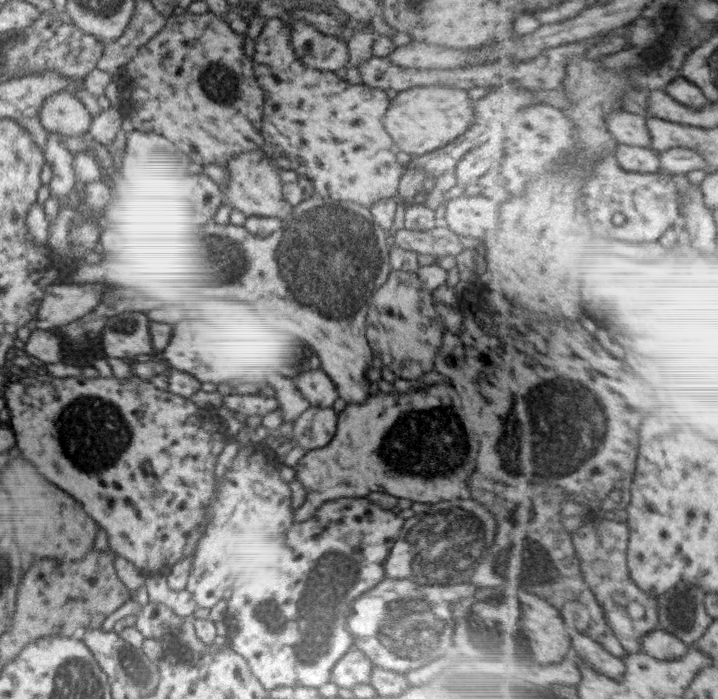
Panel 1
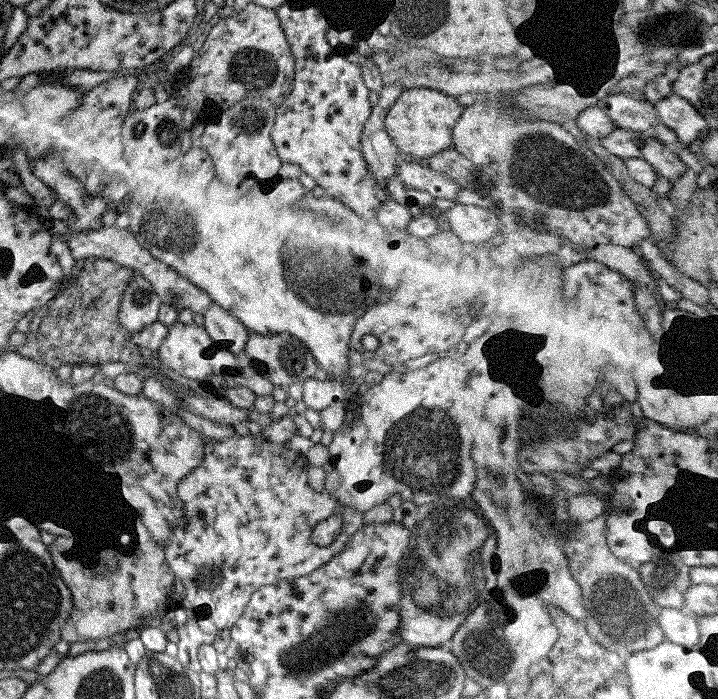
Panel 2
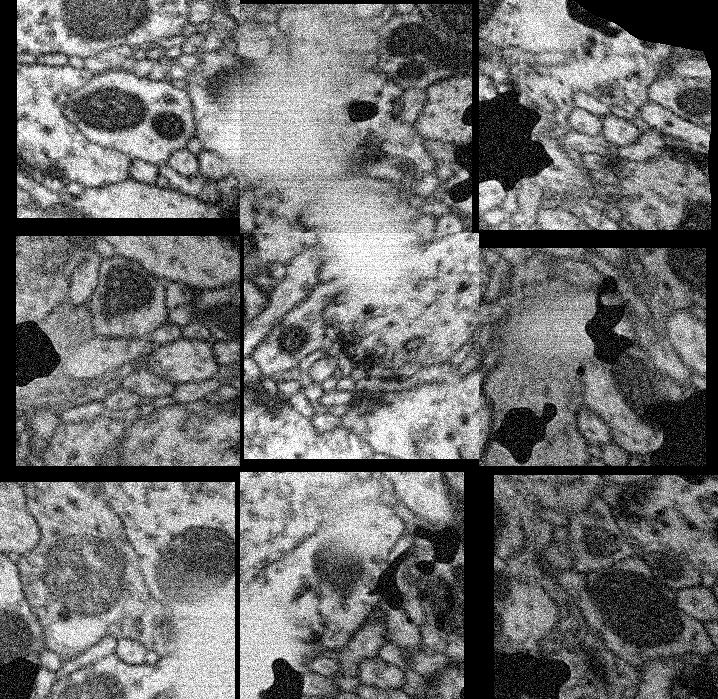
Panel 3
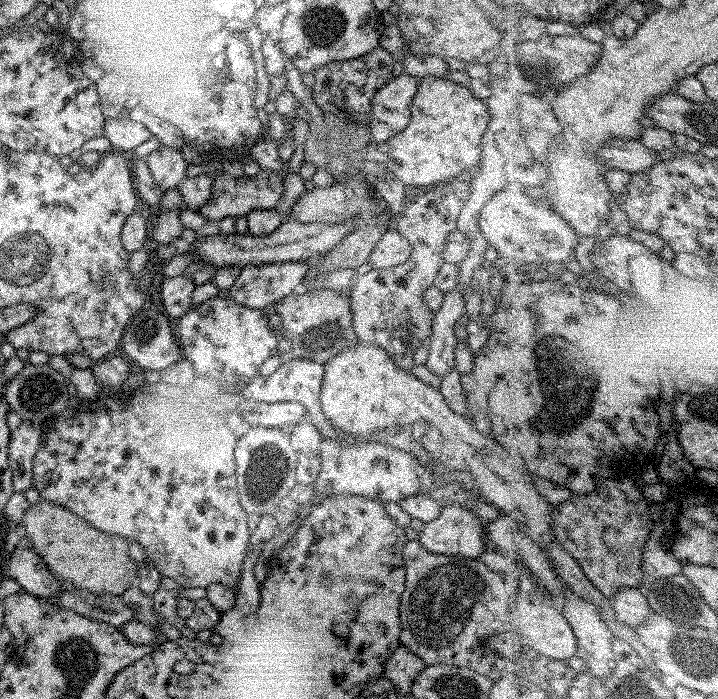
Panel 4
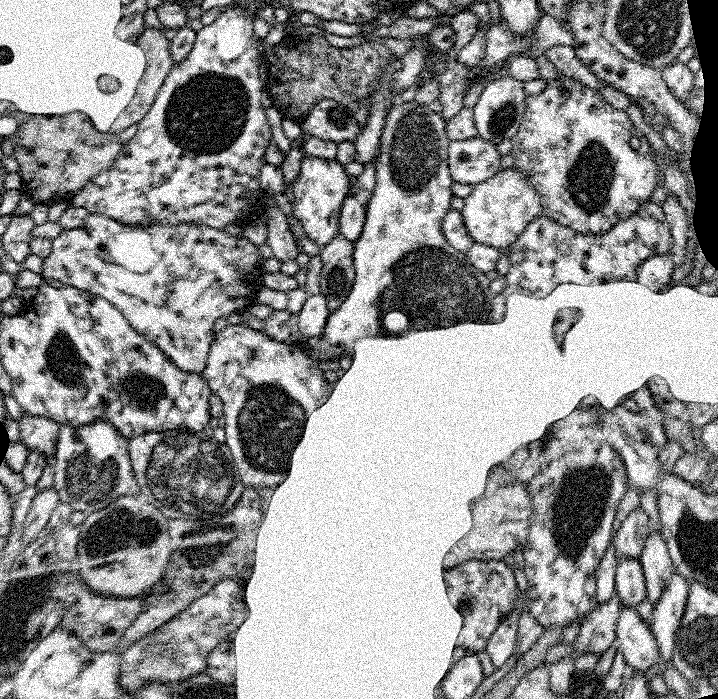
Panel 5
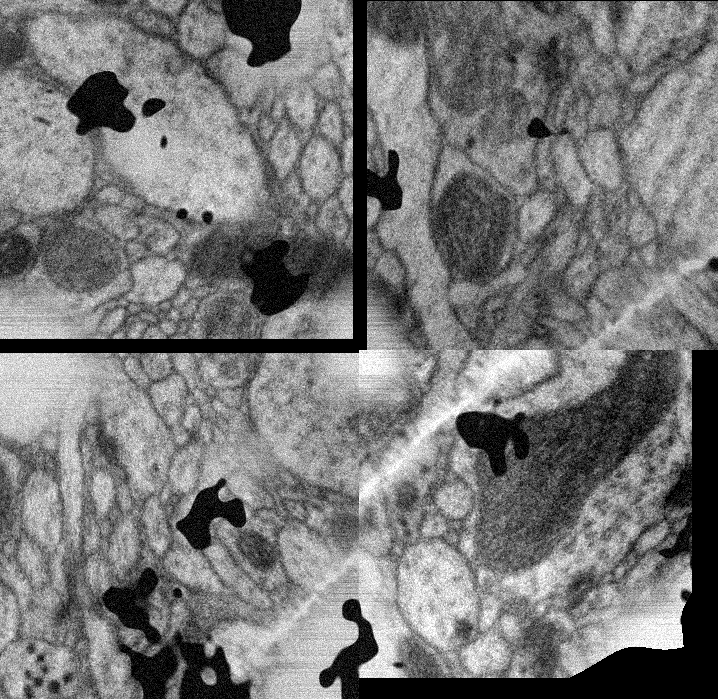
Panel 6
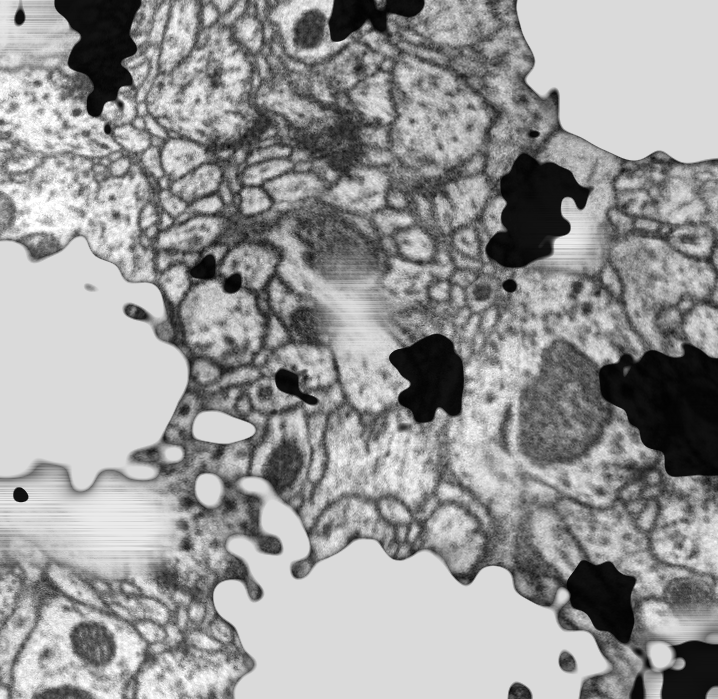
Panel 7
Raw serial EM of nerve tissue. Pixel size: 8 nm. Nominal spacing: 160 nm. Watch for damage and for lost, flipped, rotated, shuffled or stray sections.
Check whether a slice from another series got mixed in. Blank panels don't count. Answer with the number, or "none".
6

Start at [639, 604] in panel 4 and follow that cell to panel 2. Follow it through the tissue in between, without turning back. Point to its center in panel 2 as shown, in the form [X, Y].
[680, 626]

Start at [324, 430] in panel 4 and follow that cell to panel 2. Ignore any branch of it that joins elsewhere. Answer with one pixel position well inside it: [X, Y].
[316, 395]

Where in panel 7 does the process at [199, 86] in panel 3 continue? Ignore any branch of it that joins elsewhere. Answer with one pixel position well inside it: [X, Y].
[291, 187]

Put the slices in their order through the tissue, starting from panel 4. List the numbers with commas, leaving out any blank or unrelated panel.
4, 7, 1, 5, 2, 3

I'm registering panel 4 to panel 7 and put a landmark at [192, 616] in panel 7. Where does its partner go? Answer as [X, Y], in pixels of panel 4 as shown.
[179, 612]

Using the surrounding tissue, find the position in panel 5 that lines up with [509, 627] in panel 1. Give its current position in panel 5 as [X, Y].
[117, 557]

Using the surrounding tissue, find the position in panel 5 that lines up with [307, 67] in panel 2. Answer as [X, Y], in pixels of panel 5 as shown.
[614, 246]

